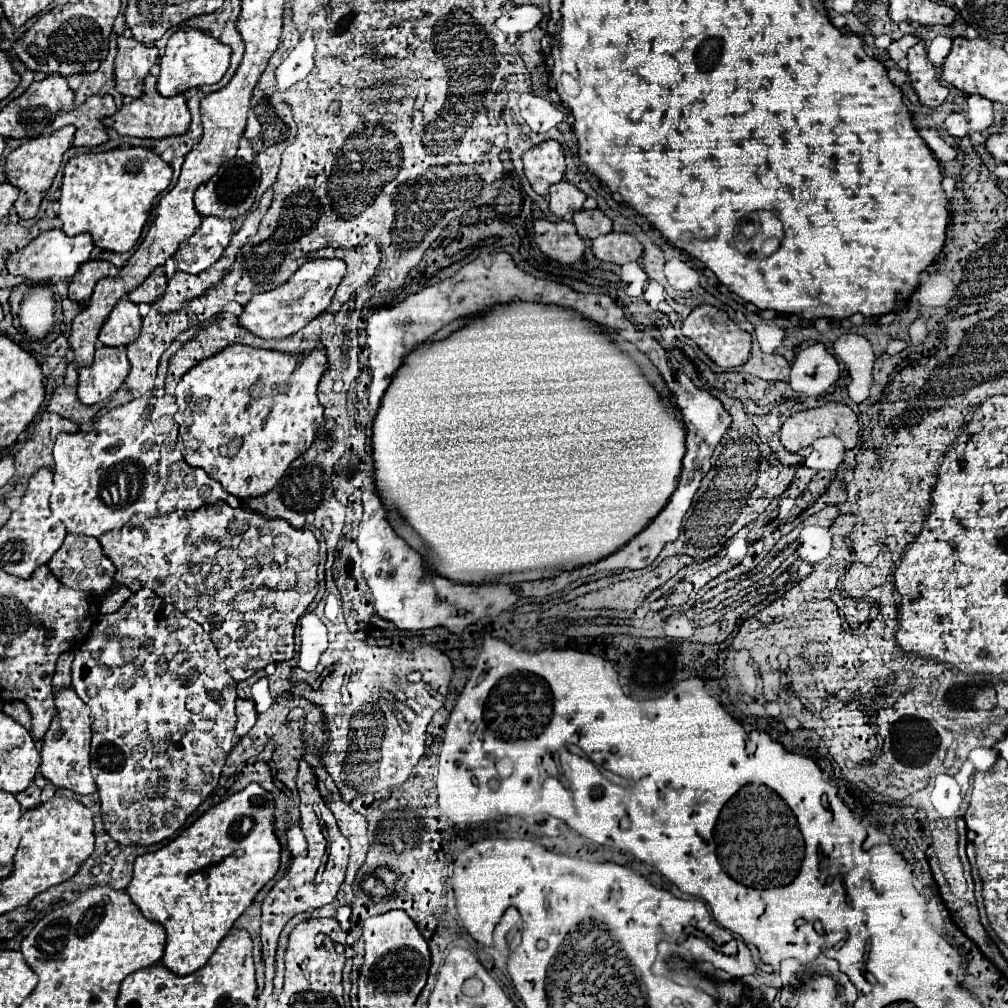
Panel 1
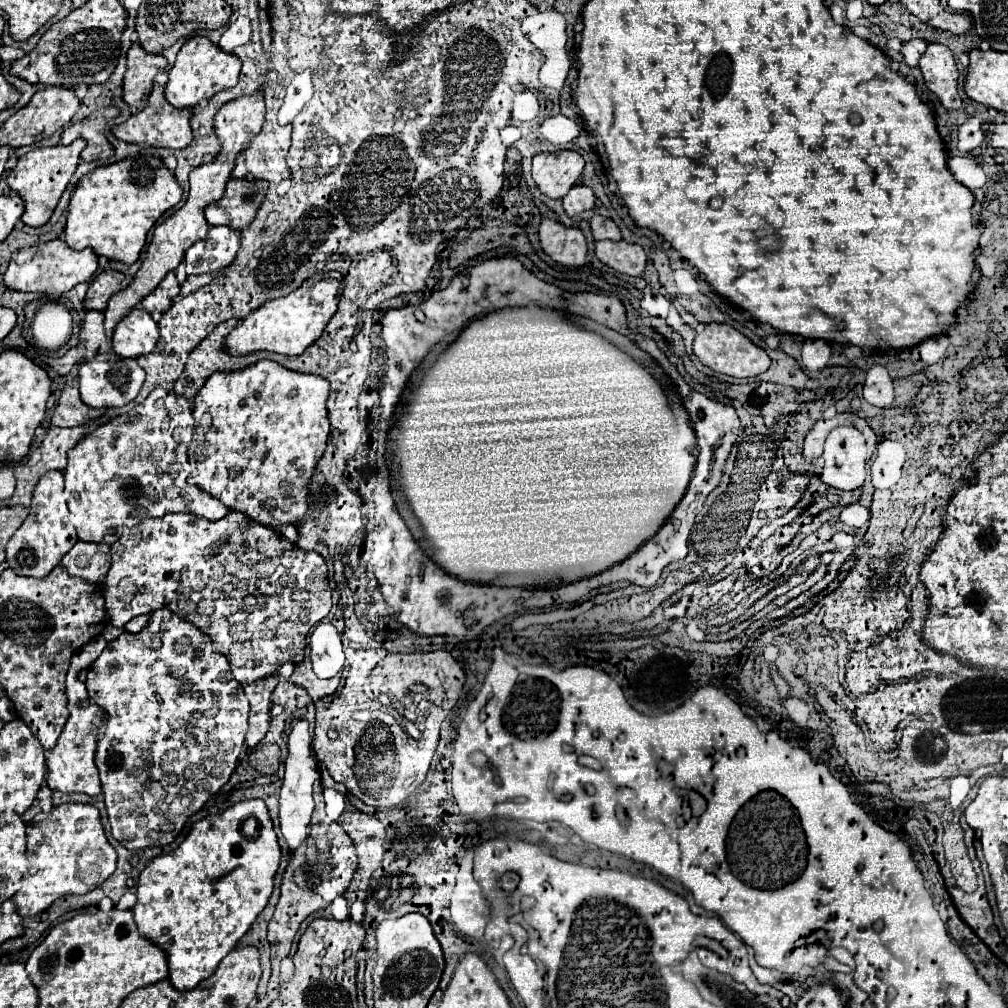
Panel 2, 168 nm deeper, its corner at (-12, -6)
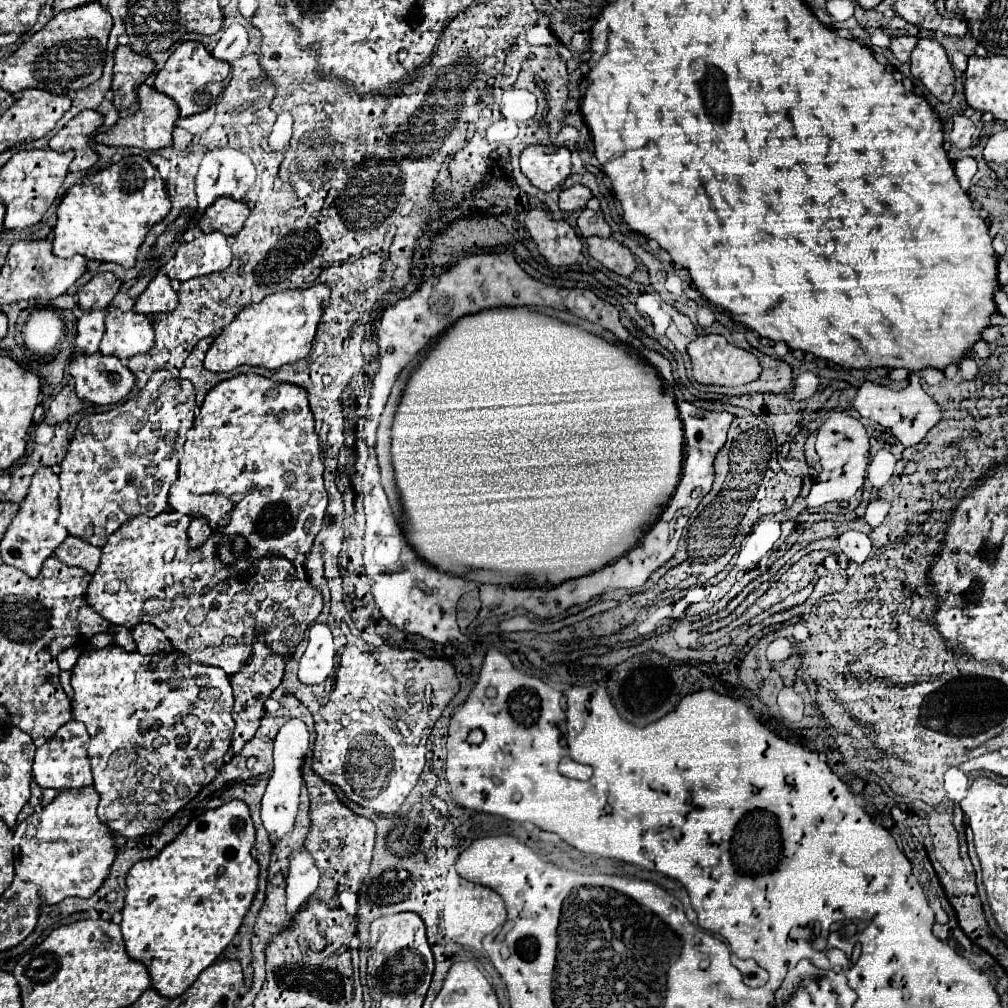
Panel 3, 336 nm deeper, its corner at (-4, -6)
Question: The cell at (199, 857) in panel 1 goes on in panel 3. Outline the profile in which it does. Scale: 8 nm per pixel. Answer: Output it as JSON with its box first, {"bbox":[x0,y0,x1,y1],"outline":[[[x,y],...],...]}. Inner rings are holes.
{"bbox":[121,800,259,998],"outline":[[[231,800],[215,810],[207,810],[199,818],[191,820],[185,830],[167,844],[155,858],[139,860],[127,874],[127,896],[121,910],[121,932],[127,946],[127,954],[141,960],[151,974],[153,988],[175,998],[183,994],[219,954],[235,938],[245,914],[257,892],[259,862],[253,854],[255,826],[245,802]]]}

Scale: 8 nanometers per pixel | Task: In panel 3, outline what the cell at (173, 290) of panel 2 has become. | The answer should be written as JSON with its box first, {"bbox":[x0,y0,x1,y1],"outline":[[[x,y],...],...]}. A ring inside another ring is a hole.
{"bbox":[135,272,177,314],"outline":[[[157,272],[155,278],[149,282],[147,290],[137,298],[135,310],[139,314],[159,314],[159,312],[173,312],[177,306],[177,292],[169,284],[169,276]]]}

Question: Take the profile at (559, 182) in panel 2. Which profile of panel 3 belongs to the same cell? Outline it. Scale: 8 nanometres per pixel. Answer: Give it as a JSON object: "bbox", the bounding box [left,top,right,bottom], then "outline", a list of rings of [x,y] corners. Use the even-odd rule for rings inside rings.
{"bbox":[521,146,571,192],"outline":[[[527,146],[521,152],[521,172],[535,188],[551,192],[571,174],[571,152],[565,146]]]}

